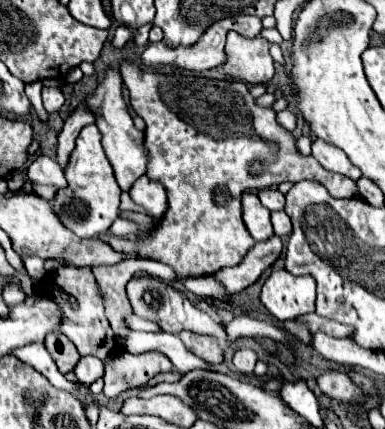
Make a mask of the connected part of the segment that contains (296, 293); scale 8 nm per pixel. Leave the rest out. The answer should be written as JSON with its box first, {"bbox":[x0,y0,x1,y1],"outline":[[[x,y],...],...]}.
{"bbox":[260,270,314,320],"outline":[[[286,270],[272,272],[266,280],[260,302],[268,312],[282,320],[294,320],[298,316],[314,312],[314,280],[310,276],[294,276]]]}

